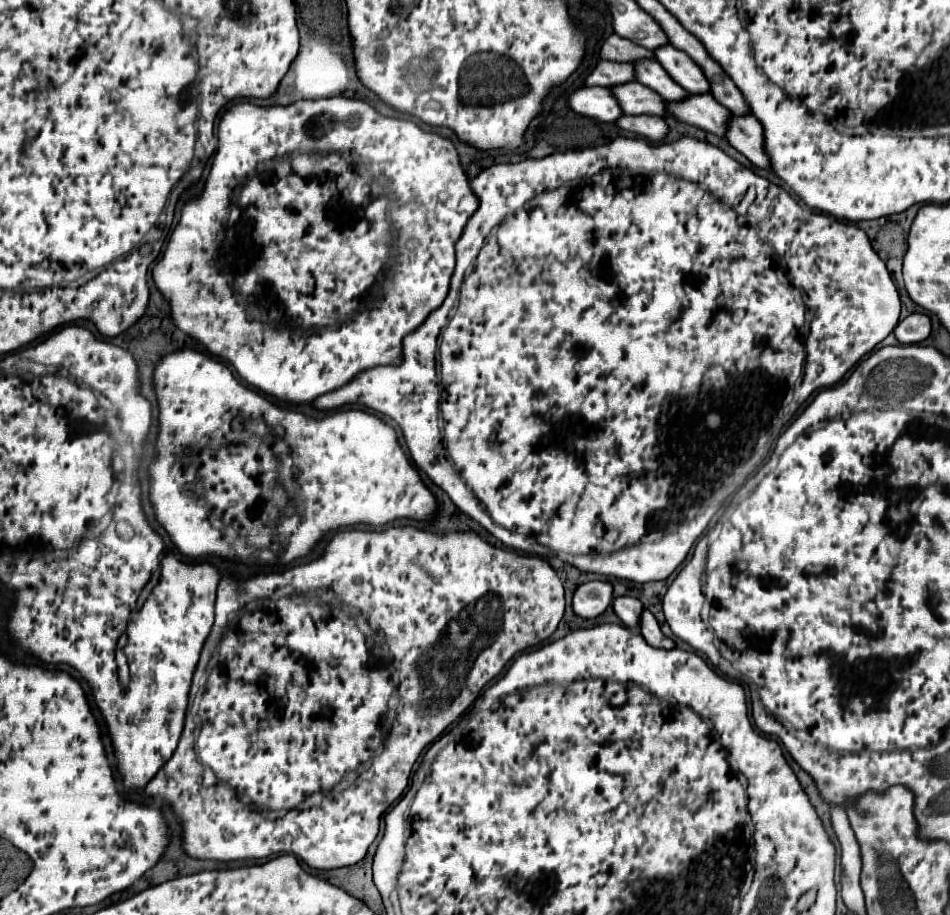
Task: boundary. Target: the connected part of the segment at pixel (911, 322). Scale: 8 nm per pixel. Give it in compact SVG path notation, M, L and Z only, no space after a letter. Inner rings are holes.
M910 314L898 322L894 334L902 344L918 344L930 336L930 330L932 326L926 314Z

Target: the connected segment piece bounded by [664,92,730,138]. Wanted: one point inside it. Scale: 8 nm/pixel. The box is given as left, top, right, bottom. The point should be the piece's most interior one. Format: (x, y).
(702, 110)

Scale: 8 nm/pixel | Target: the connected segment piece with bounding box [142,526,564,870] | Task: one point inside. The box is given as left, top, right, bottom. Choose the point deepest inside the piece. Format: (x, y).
(293, 707)

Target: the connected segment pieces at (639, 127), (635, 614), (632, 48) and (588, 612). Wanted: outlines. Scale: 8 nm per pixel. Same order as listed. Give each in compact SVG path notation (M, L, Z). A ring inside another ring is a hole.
M622 114L618 120L616 120L616 126L622 128L622 130L628 130L628 132L634 132L642 138L648 138L648 140L662 140L668 132L668 126L664 122L664 118L660 116L648 116L648 114L640 114L640 116L628 116L628 114Z
M618 596L618 598L614 598L612 606L614 606L616 616L626 624L626 628L632 628L632 630L638 628L638 618L640 618L640 612L644 608L638 598Z
M616 34L608 36L600 46L600 58L614 60L614 62L632 62L634 58L648 58L654 56L650 50L642 50L642 46L620 38Z
M586 582L580 584L574 590L572 596L572 610L576 616L584 618L584 620L592 620L600 614L604 614L604 610L610 606L612 602L612 584L610 582Z

